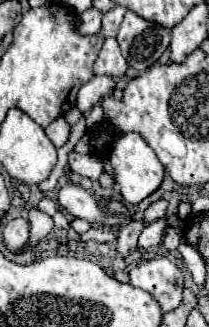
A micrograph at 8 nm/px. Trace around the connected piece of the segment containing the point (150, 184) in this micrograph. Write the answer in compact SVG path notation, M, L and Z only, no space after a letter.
M134 131L118 135L114 139L108 161L110 161L110 165L112 165L114 173L116 173L116 183L120 187L120 195L130 205L138 205L142 199L152 195L160 187L160 183L164 179L164 167L158 161L156 153L148 147L148 143L142 139L142 135L134 133Z

